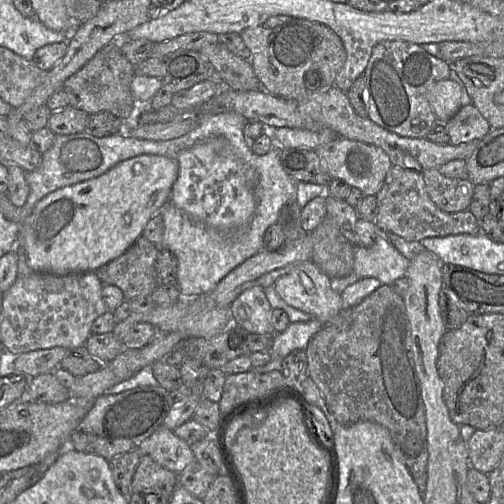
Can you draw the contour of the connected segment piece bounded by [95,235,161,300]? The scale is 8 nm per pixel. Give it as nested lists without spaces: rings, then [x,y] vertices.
[[[142,235],[121,256],[95,271],[101,282],[122,290],[125,299],[149,297],[159,285],[155,270],[161,247]]]

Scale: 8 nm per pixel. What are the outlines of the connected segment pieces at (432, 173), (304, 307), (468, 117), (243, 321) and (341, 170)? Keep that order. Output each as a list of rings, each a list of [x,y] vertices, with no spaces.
[[[437,168],[426,169],[421,174],[426,191],[438,208],[447,213],[468,210],[475,186],[471,181],[446,177]]]
[[[313,262],[295,266],[274,284],[288,305],[328,324],[342,312],[342,297],[332,289],[331,279]]]
[[[473,104],[462,106],[447,123],[452,145],[480,140],[490,132],[490,128],[490,124]]]
[[[263,287],[242,292],[230,305],[232,323],[249,333],[275,335],[271,323],[272,310]]]
[[[344,137],[335,138],[314,150],[319,156],[322,167],[332,179],[345,181],[350,187],[361,190],[364,196],[376,195],[379,192],[392,166],[388,155],[381,148]]]

